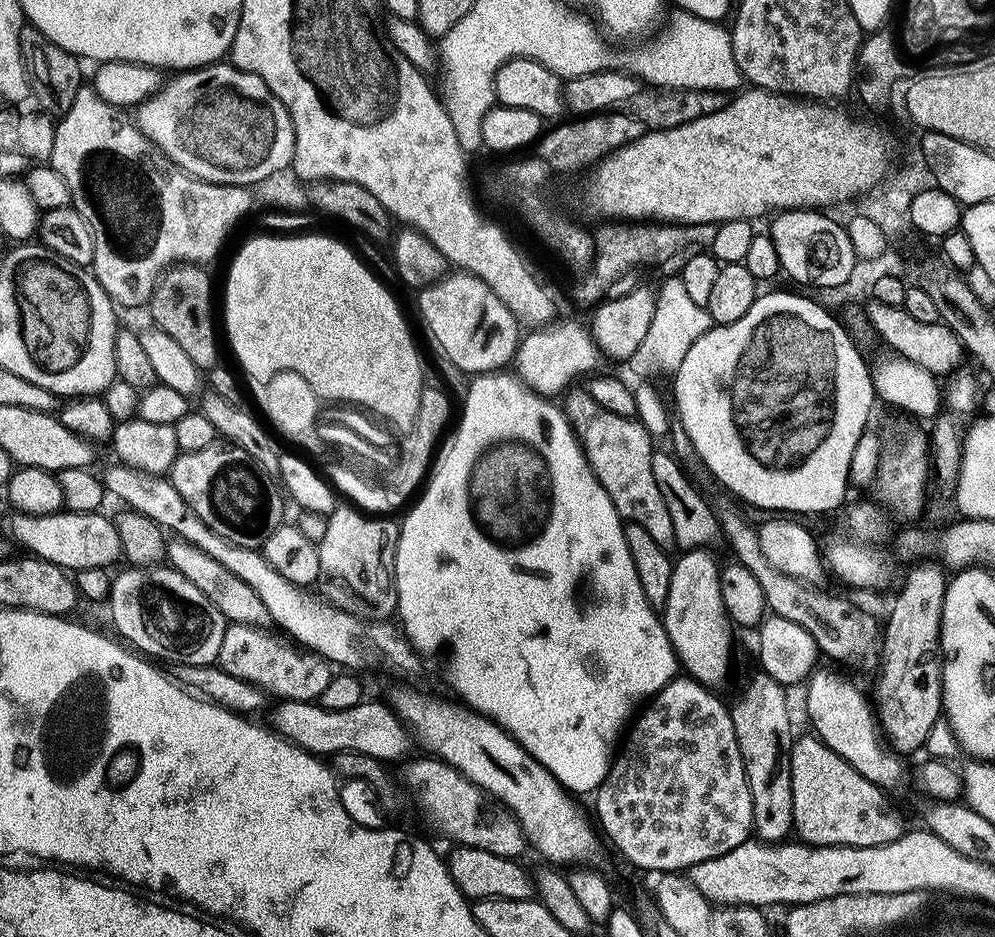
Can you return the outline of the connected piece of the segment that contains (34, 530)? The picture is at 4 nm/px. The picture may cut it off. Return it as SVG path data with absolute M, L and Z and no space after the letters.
M61 510L54 514L46 514L45 516L28 516L24 512L13 511L12 517L8 520L8 529L6 535L13 545L20 544L25 553L33 556L41 556L46 562L54 562L59 568L65 570L75 570L78 568L107 568L113 567L119 556L124 552L124 543L118 538L118 530L116 529L115 519L104 517L103 511L91 512L90 514L78 514Z

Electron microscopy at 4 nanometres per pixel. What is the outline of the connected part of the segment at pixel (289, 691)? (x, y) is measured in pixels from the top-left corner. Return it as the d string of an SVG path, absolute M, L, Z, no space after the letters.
M229 623L222 634L222 650L218 661L220 668L226 670L226 674L234 674L234 678L242 678L244 682L258 686L269 697L281 701L319 701L322 690L326 690L332 681L333 665L324 657L297 646L291 639L275 634L280 635L268 628Z

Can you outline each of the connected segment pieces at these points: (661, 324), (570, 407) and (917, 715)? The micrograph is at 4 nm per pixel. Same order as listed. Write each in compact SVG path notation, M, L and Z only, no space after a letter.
M669 277L662 283L664 283L662 288L657 291L655 314L650 331L628 361L631 372L640 376L639 379L642 380L660 374L674 374L694 342L714 326L708 309L698 306L690 298L686 286L682 285L679 277Z
M575 388L563 397L564 414L576 429L584 456L601 486L610 494L621 520L642 526L664 552L675 553L676 527L670 518L670 506L666 506L666 498L662 498L662 490L658 490L658 481L654 478L653 436L640 425L639 419L610 414L606 406L600 406L592 397L591 391Z
M935 559L922 560L907 569L908 577L888 612L888 621L885 619L882 624L880 663L870 700L887 743L900 754L920 752L925 747L931 727L942 716L944 707L940 631L949 577L936 563Z

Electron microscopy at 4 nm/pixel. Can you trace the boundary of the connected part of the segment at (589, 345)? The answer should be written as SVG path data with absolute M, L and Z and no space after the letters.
M564 324L561 328L556 327L540 326L529 331L532 333L529 336L527 333L521 339L514 357L515 375L524 381L527 388L533 388L539 396L549 398L556 398L556 395L559 397L573 383L571 380L575 376L594 371L599 366L600 360L602 361L600 347L585 325L584 328L580 324Z

